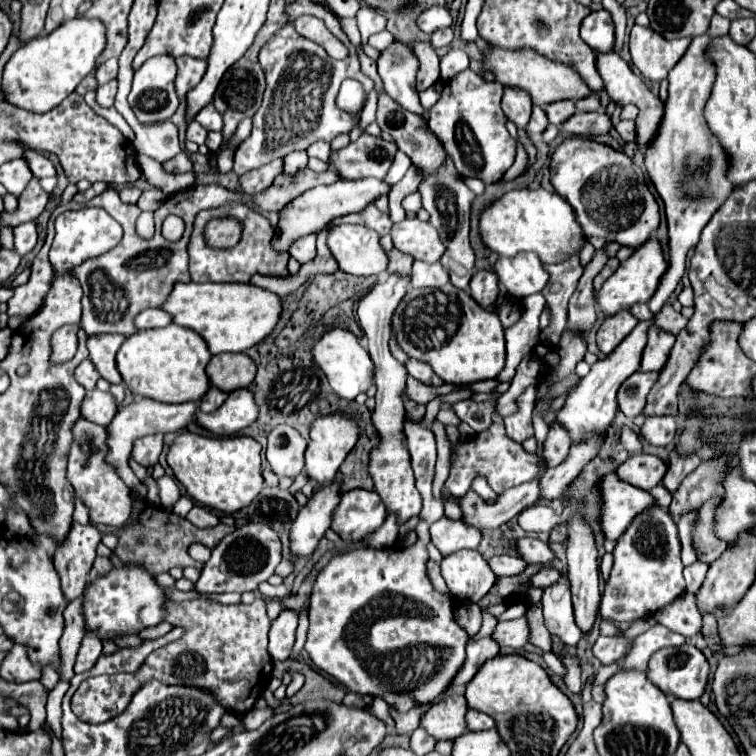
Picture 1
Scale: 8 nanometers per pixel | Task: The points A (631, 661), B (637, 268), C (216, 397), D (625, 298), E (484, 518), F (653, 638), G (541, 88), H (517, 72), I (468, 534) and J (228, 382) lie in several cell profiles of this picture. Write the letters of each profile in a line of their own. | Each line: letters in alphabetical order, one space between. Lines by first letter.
A F
B D
C
E
G H
I
J

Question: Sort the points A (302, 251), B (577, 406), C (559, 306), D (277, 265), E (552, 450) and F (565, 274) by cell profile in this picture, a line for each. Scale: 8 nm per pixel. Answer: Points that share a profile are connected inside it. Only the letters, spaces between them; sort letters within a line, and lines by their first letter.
A
B
C F
D
E

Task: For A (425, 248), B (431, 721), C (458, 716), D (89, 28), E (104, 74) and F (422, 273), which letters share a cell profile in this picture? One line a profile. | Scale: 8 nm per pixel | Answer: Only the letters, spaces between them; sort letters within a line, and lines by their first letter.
A
B C
D
E
F

